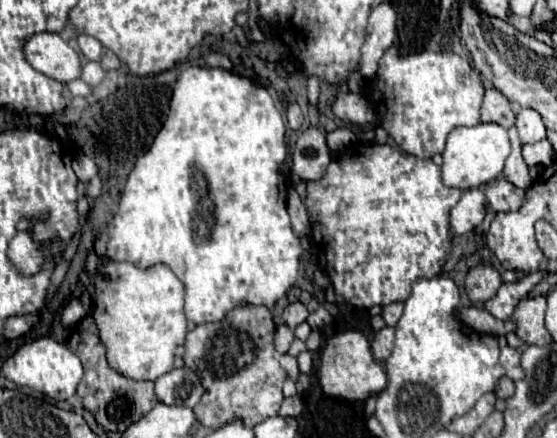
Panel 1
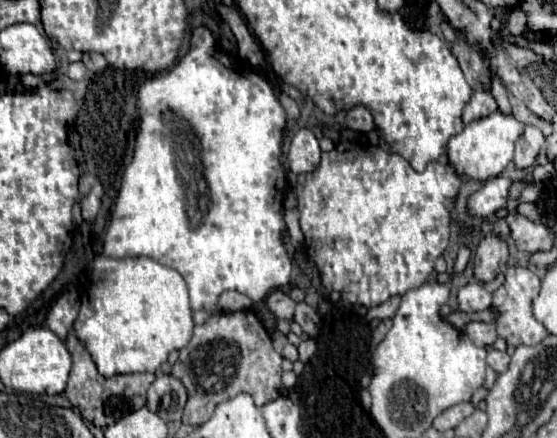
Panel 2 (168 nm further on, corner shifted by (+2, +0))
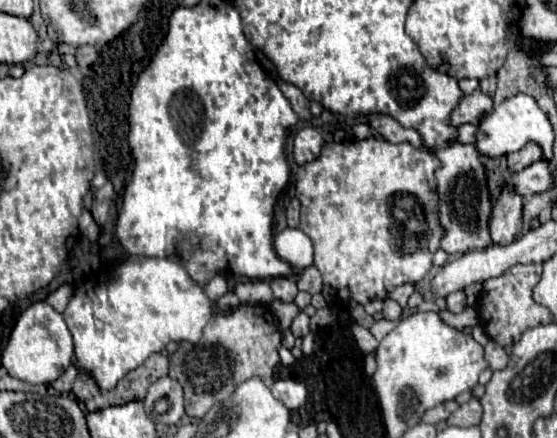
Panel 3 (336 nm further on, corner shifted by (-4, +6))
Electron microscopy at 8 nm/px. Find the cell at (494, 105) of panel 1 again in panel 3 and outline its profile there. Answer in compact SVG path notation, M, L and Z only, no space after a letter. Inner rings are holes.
M474 90L472 94L462 96L460 104L452 110L450 122L456 128L462 124L480 124L480 120L490 112L492 112L492 98L480 90Z

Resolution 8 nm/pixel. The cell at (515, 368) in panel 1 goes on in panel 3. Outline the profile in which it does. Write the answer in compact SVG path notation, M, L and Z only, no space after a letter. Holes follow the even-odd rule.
M492 340L484 346L484 358L486 358L490 370L500 370L500 368L506 368L506 364L508 364L508 354L504 352L502 346L498 346Z

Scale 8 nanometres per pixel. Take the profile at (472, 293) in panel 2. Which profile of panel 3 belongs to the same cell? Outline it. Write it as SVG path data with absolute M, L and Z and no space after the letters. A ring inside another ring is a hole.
M460 290L460 292L448 294L448 296L446 296L446 308L448 308L450 312L462 312L462 310L466 308L466 296L464 296L464 292Z

